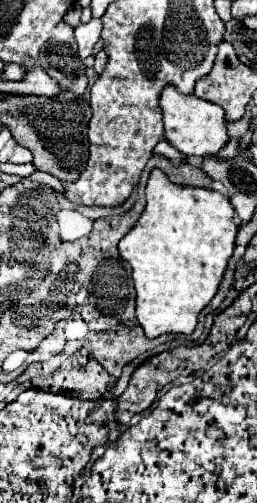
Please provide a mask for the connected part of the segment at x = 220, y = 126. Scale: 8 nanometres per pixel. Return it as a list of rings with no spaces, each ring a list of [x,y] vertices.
[[[174,87],[164,89],[160,95],[160,107],[164,113],[164,131],[166,139],[172,147],[176,147],[184,155],[216,155],[228,141],[228,121],[224,117],[224,109],[198,99],[196,95],[182,95]]]

